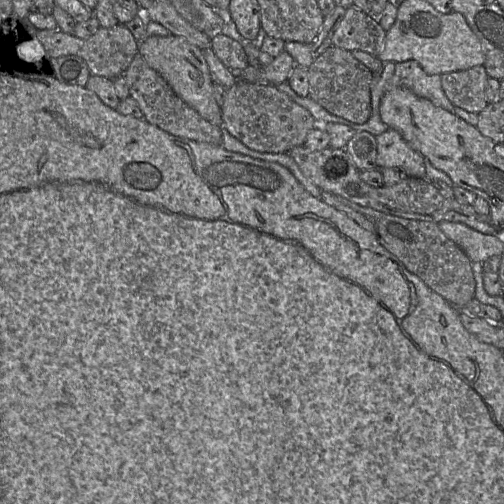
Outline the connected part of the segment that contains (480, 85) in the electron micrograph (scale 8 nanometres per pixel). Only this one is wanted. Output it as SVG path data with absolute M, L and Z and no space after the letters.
M482 65L442 74L441 84L447 98L455 107L478 114L489 104L485 98L488 79Z

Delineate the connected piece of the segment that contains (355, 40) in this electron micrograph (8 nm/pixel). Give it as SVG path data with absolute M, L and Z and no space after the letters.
M348 7L333 34L332 45L348 51L361 50L378 57L384 46L386 32L367 13Z

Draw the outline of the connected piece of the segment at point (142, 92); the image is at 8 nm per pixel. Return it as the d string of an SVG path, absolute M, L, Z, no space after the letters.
M138 53L121 76L129 87L130 97L138 102L144 119L149 123L177 137L209 144L221 144L222 128L202 118L196 110L185 103L167 81L147 64L142 55Z

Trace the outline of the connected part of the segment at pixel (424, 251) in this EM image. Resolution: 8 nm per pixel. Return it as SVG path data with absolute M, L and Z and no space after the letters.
M323 191L320 200L345 213L362 228L375 233L380 243L409 272L419 277L432 291L442 296L452 306L463 308L474 299L476 282L473 262L460 247L446 237L437 223L386 214L327 191Z

